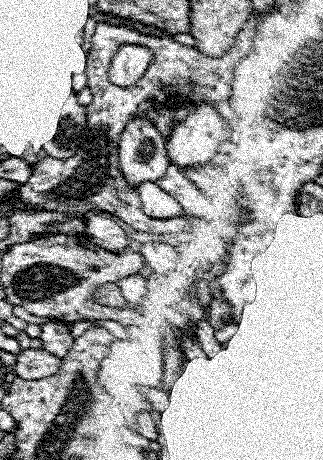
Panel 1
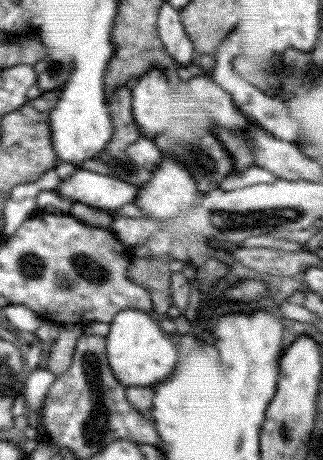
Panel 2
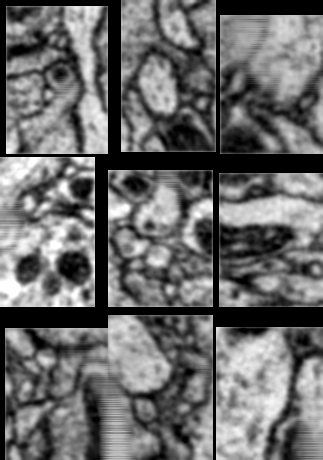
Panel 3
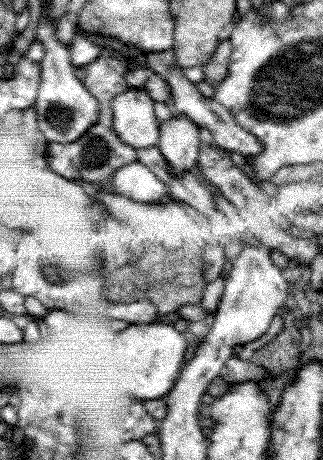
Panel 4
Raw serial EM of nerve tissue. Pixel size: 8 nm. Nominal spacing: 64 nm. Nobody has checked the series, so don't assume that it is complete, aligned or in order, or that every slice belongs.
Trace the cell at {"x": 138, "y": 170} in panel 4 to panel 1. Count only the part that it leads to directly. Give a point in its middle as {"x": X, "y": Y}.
{"x": 156, "y": 203}

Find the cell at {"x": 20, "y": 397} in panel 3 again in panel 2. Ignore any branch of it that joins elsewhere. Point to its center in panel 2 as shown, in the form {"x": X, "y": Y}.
{"x": 33, "y": 360}

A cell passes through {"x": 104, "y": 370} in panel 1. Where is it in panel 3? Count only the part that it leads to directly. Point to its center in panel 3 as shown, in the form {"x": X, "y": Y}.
{"x": 134, "y": 356}

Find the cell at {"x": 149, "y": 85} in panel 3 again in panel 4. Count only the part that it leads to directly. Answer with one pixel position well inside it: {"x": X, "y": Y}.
{"x": 136, "y": 122}

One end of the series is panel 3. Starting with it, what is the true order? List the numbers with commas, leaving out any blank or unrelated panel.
3, 2, 4, 1

